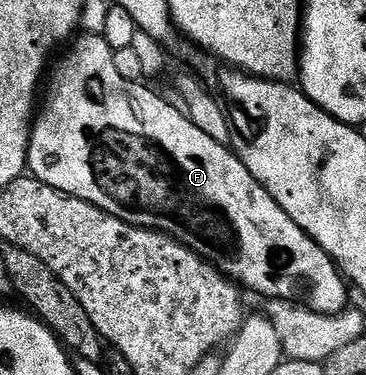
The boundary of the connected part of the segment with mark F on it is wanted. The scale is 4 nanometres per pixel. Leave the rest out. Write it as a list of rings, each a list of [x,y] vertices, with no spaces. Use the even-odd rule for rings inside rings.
[[[85,33],[74,38],[68,50],[56,60],[56,63],[58,62],[57,72],[54,73],[53,80],[51,80],[52,75],[48,80],[48,83],[50,82],[49,96],[46,99],[44,96],[43,106],[36,116],[33,131],[29,135],[27,167],[32,178],[51,185],[57,191],[62,191],[64,195],[79,197],[83,201],[111,213],[111,217],[119,217],[123,222],[130,223],[133,227],[145,227],[149,231],[162,231],[164,235],[170,235],[175,242],[182,243],[187,249],[191,249],[200,259],[216,267],[230,283],[240,285],[246,292],[249,290],[254,291],[257,295],[266,295],[269,301],[288,301],[300,304],[320,315],[339,315],[346,310],[348,303],[345,302],[349,299],[350,288],[341,272],[338,271],[333,258],[314,239],[310,239],[303,228],[295,225],[295,221],[291,221],[289,214],[273,200],[271,193],[267,193],[265,186],[250,173],[247,165],[243,165],[241,158],[233,154],[226,144],[211,141],[211,137],[207,137],[207,133],[203,133],[203,129],[194,125],[180,106],[172,107],[167,100],[160,99],[151,88],[145,87],[144,82],[132,83],[119,77],[119,72],[115,70],[113,53],[114,51],[107,45],[104,34]]]

